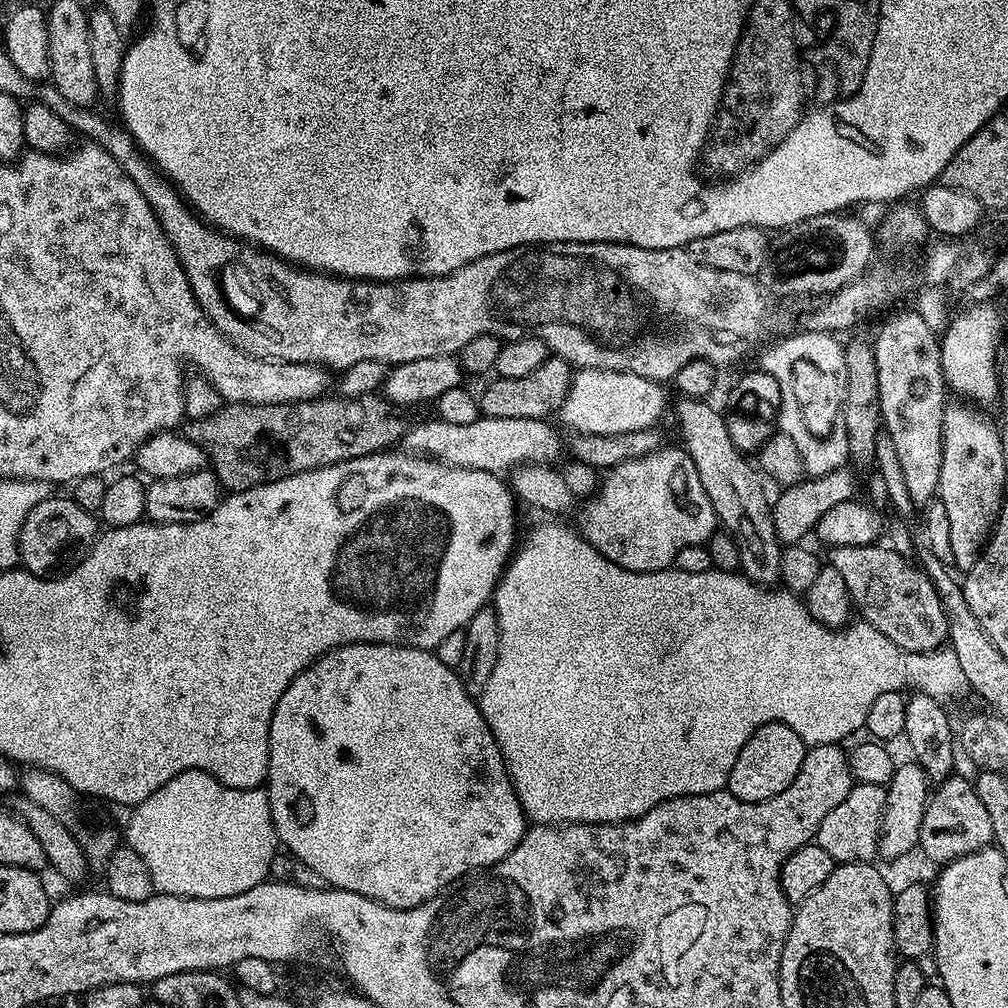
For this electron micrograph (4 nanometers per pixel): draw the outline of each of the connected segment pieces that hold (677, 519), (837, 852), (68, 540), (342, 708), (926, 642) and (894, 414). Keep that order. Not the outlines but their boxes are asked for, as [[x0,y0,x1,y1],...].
[[578,447,718,574],[814,783,886,864],[18,495,102,578],[266,644,526,908],[827,544,948,653],[874,310,946,506]]

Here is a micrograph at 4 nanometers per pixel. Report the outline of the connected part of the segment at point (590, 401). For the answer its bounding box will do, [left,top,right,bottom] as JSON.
[558,368,664,435]

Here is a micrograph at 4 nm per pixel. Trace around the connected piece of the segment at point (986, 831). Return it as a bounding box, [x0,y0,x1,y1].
[919,774,992,866]

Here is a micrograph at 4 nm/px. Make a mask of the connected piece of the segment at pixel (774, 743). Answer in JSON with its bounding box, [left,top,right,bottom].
[727,724,806,802]

